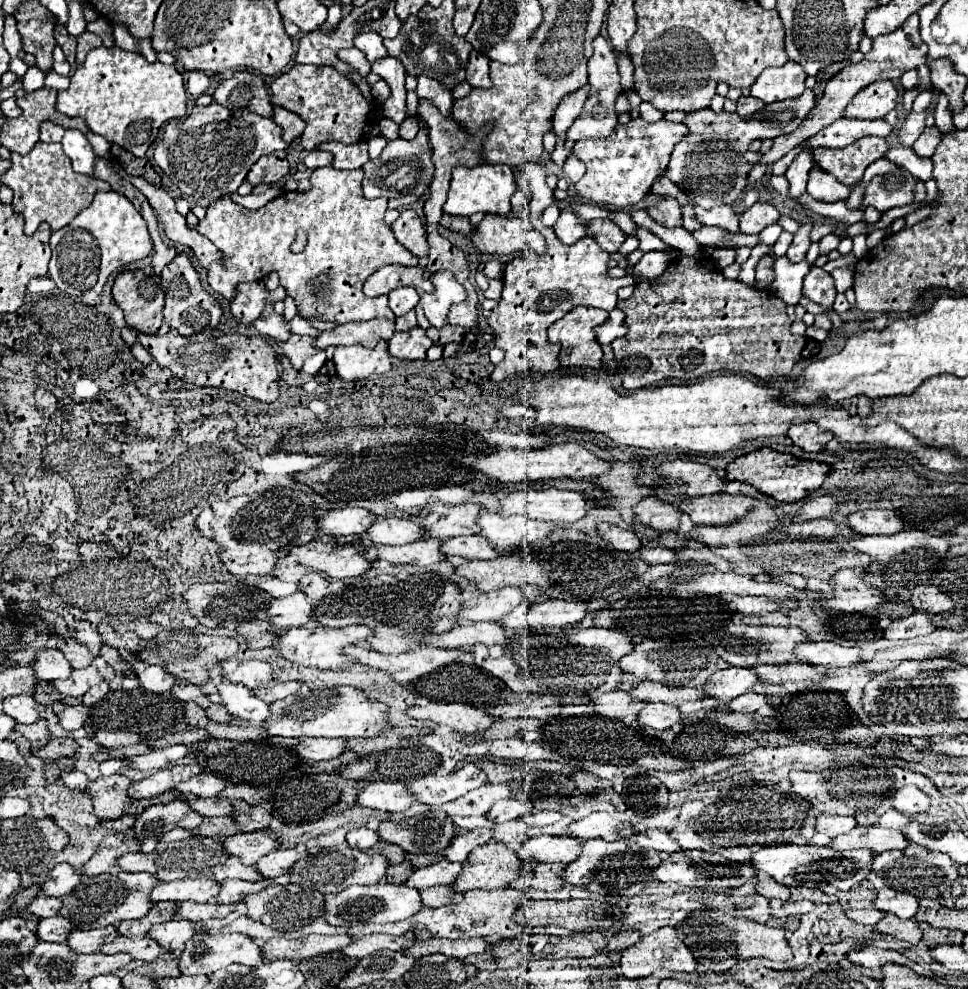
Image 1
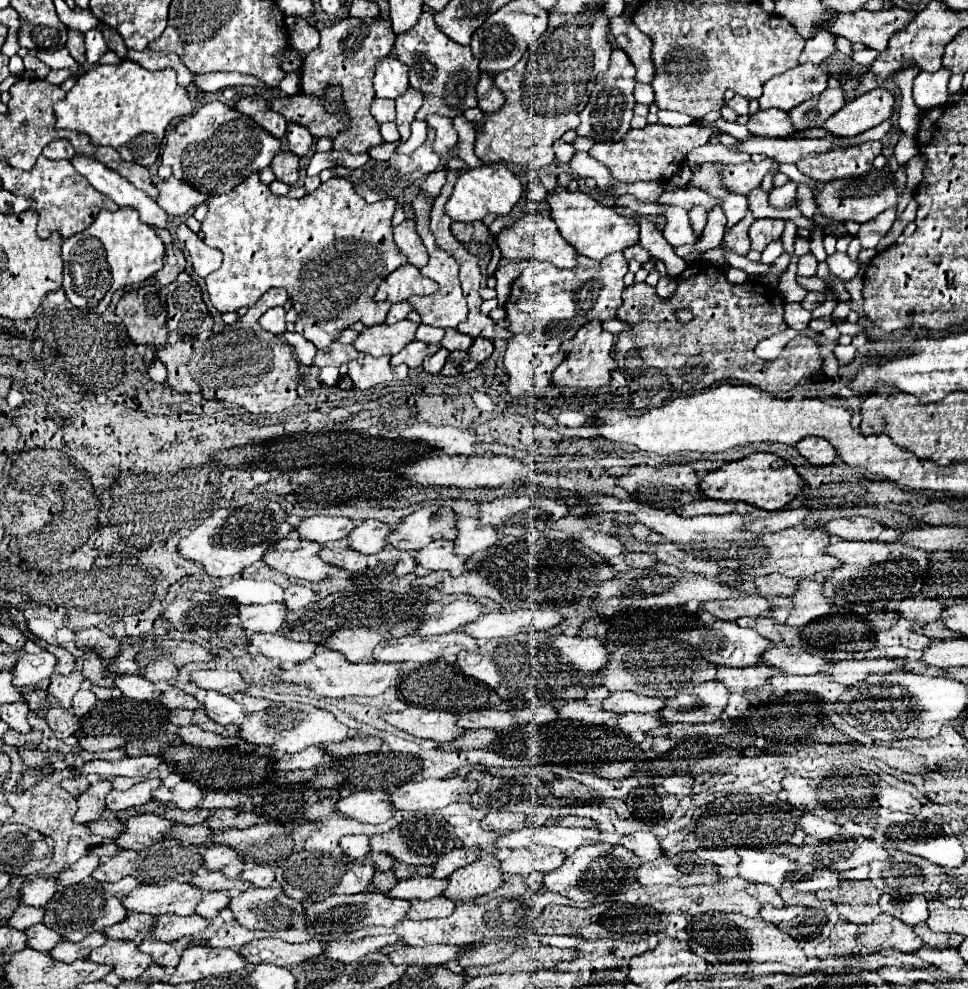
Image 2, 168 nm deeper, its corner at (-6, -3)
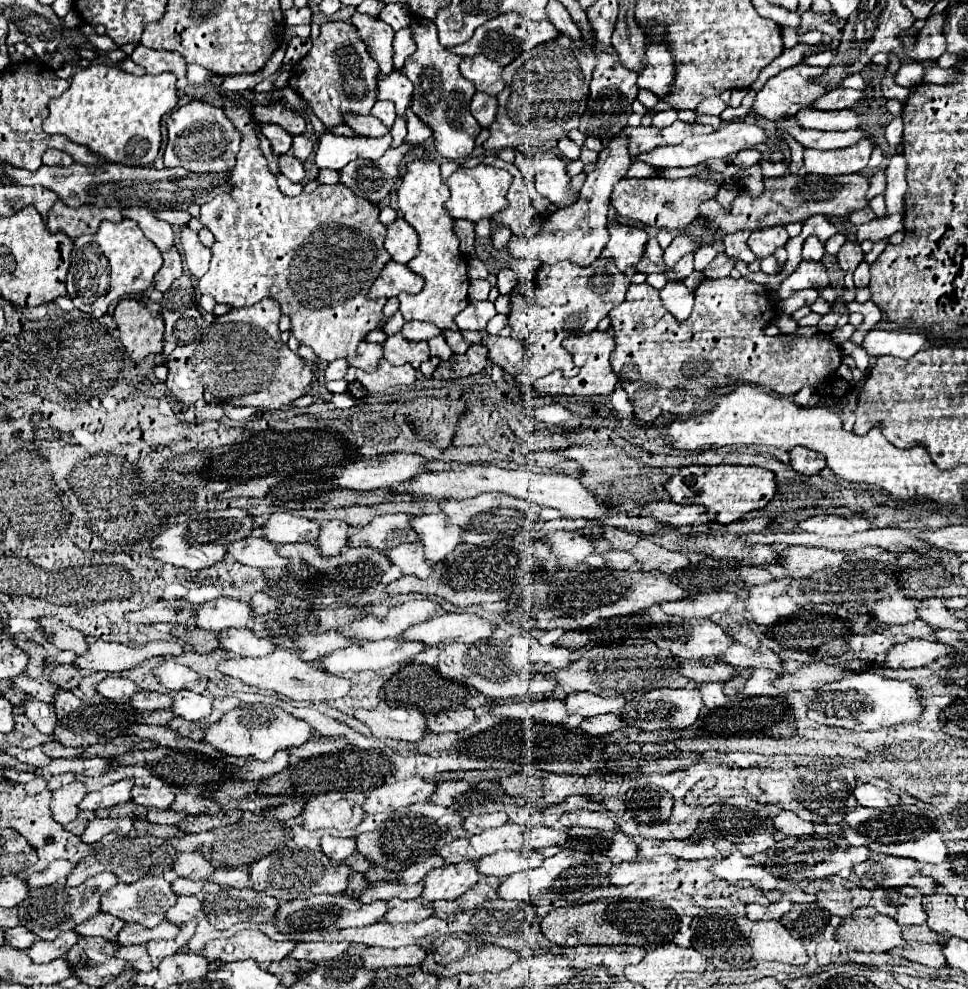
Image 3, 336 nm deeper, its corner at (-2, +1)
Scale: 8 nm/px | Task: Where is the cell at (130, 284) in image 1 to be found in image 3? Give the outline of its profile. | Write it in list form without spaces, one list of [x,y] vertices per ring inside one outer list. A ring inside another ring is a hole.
[[[145,297],[123,299],[113,317],[121,331],[119,339],[135,363],[163,351],[163,317],[159,303]]]

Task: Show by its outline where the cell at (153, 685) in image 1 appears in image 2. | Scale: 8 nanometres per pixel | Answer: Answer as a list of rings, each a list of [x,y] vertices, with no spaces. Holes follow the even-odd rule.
[[[119,675],[115,679],[115,687],[119,687],[127,697],[139,699],[139,701],[151,701],[161,697],[161,691],[155,683],[151,683],[147,677],[135,677],[135,675]]]

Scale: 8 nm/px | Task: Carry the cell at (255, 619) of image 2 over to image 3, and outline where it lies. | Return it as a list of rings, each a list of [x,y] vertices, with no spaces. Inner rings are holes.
[[[219,597],[215,601],[201,603],[195,609],[195,625],[207,631],[219,631],[229,627],[243,629],[253,625],[253,611],[247,603]]]

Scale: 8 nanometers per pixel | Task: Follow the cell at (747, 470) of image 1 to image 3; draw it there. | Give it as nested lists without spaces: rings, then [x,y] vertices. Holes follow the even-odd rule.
[[[689,465],[681,467],[677,475],[673,475],[665,483],[665,491],[669,501],[679,505],[703,505],[709,521],[717,521],[721,525],[733,523],[741,519],[741,515],[749,511],[757,511],[765,507],[775,495],[775,475],[761,467],[735,467],[735,465]]]

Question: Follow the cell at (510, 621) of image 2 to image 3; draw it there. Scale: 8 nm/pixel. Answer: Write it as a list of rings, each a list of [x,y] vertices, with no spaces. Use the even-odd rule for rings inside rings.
[[[443,613],[423,623],[411,625],[401,639],[419,641],[425,647],[441,647],[447,643],[475,643],[489,637],[495,625],[469,613]]]

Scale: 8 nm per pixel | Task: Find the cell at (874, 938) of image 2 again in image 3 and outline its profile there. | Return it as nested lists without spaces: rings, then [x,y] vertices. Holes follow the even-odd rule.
[[[871,905],[859,907],[853,915],[843,917],[835,939],[865,953],[887,953],[903,943],[901,927],[891,917],[879,915]]]

